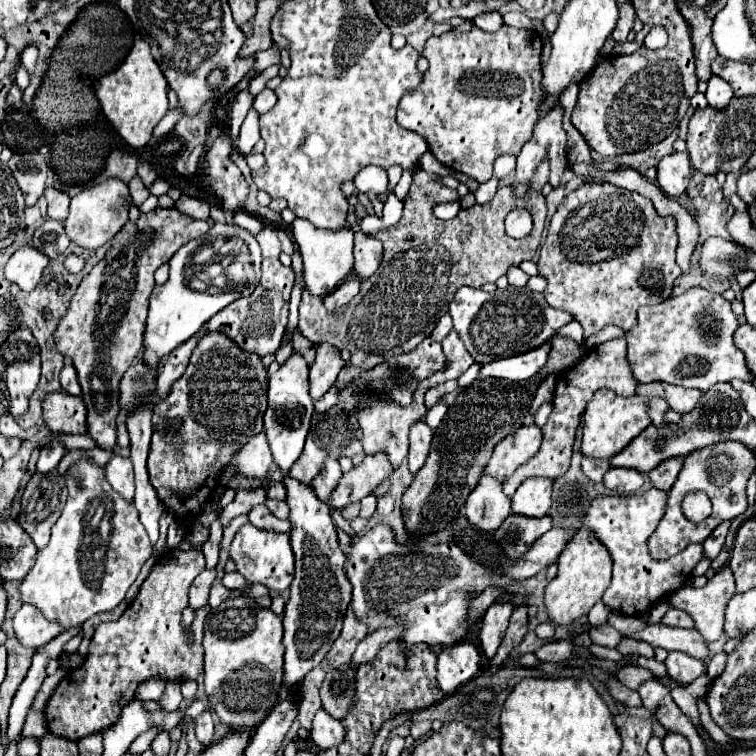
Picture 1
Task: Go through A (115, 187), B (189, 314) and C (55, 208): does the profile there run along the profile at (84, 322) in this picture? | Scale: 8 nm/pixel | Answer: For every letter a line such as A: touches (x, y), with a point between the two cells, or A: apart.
A: touches (117, 233)
B: touches (145, 320)
C: apart

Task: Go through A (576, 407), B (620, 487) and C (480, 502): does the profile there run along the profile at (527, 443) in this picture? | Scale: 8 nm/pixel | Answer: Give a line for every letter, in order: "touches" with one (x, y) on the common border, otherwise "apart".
A: touches (527, 459)
B: apart
C: touches (492, 477)

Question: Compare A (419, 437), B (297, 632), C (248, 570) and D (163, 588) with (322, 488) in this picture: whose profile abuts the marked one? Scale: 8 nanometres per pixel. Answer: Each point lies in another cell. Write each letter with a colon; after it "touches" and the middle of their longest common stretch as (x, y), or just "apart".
A: apart
B: touches (316, 495)
C: apart
D: apart

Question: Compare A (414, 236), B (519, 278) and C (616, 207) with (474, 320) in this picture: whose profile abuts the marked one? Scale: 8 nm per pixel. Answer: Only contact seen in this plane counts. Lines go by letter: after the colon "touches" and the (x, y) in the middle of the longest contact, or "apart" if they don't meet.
A: touches (456, 292)
B: touches (517, 286)
C: touches (558, 307)

